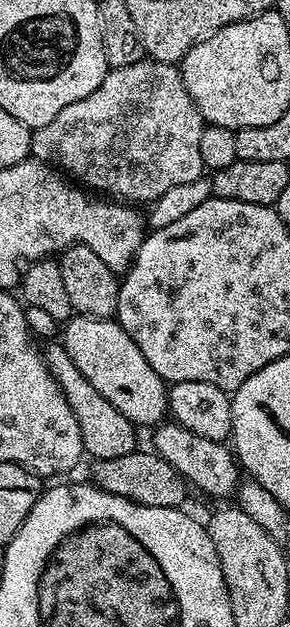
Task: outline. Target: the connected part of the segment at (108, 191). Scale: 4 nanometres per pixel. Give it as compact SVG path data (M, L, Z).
M142 60L135 64L112 67L106 73L103 84L99 84L99 88L95 88L95 92L91 92L91 96L83 96L83 100L75 100L75 104L67 104L67 108L63 108L63 112L59 112L59 116L55 116L55 120L51 120L51 124L36 127L31 134L31 154L38 162L52 163L54 167L60 168L70 179L76 180L82 187L88 188L90 191L100 192L110 199L120 200L125 204L141 204L137 202L151 204L156 198L163 196L163 192L167 192L179 184L191 184L191 180L202 177L205 165L203 156L199 156L199 135L203 132L205 125L195 100L191 100L191 96L183 84L180 69L172 62Z

